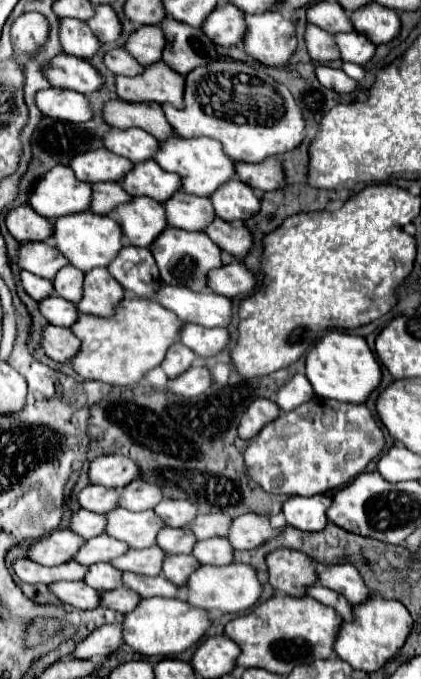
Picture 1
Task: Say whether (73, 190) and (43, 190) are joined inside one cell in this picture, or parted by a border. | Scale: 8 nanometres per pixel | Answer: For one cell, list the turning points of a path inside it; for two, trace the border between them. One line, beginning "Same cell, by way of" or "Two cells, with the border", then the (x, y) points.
Same cell, by way of (58, 190)

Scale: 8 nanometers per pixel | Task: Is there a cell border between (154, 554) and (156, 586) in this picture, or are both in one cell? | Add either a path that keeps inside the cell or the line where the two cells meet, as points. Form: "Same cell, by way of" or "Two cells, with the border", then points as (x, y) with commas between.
Two cells, with the border (123, 572), (132, 572), (137, 573), (138, 575), (145, 576), (156, 576), (161, 574)

